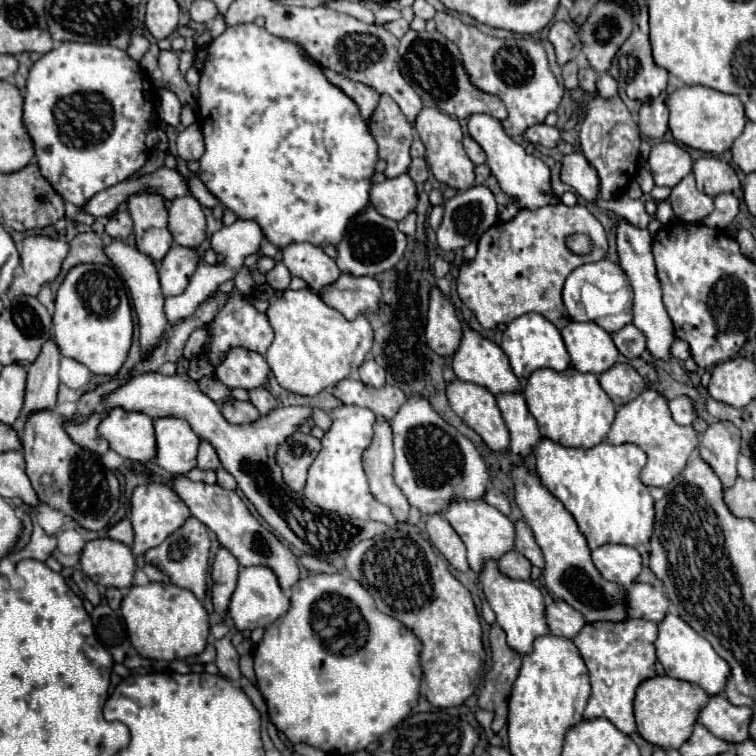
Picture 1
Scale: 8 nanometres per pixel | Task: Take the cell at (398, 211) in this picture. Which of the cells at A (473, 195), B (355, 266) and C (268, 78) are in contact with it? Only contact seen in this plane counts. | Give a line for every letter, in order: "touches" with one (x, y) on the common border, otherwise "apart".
A: apart
B: touches (382, 214)
C: touches (368, 193)

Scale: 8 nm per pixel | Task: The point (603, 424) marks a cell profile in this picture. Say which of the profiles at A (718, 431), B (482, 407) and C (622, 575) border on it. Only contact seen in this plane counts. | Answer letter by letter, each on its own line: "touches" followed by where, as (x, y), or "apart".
A: apart
B: apart
C: apart

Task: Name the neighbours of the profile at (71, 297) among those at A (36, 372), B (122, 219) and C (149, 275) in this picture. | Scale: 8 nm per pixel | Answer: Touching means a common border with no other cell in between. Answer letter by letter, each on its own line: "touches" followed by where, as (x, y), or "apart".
A: touches (56, 345)
B: apart
C: touches (120, 276)

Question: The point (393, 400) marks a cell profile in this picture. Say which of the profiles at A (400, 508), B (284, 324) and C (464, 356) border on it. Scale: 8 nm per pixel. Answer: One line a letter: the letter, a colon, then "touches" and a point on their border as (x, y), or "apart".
A: touches (384, 418)
B: touches (341, 379)
C: apart

